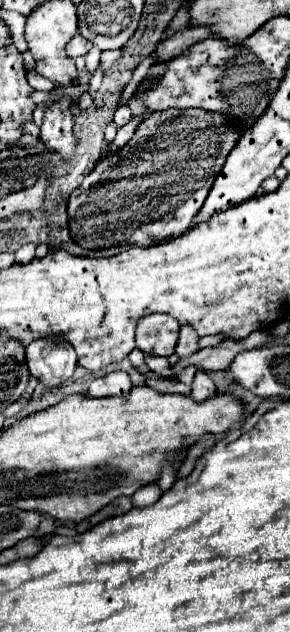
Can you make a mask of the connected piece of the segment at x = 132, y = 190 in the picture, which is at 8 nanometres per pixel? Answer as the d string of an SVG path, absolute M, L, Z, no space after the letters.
M162 110L152 112L138 128L134 138L120 148L118 154L102 156L98 164L86 174L84 182L68 198L68 222L72 238L88 250L118 246L118 244L156 244L164 236L176 236L190 226L192 218L202 208L214 178L220 174L226 156L236 146L240 132L230 126L228 116L210 114L204 110Z

